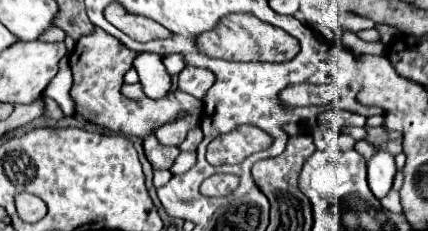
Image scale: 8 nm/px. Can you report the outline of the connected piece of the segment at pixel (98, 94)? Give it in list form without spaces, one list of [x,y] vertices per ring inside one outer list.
[[[96,28],[90,36],[84,36],[76,42],[74,52],[70,54],[70,66],[74,72],[74,84],[70,90],[70,96],[76,104],[76,114],[82,114],[88,122],[100,124],[116,134],[124,136],[138,136],[146,138],[160,126],[178,120],[178,114],[186,112],[188,116],[198,116],[202,112],[202,102],[184,94],[184,92],[172,92],[162,100],[152,102],[150,98],[144,98],[142,102],[130,100],[120,94],[122,78],[132,68],[134,60],[138,58],[138,52],[128,50],[122,42],[116,42],[108,32]]]

